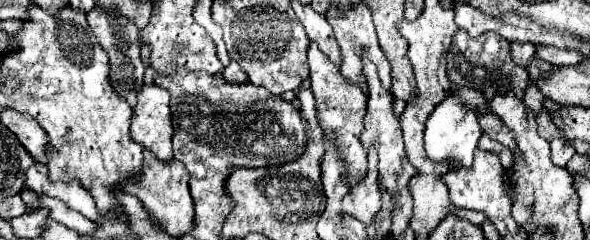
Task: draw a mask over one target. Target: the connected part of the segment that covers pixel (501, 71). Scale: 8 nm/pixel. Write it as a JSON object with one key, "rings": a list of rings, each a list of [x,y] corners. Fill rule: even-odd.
{"rings":[[[457,30],[455,38],[449,46],[449,52],[447,52],[447,78],[455,86],[467,86],[467,88],[479,90],[485,94],[487,100],[491,100],[497,92],[503,92],[509,88],[513,88],[515,94],[519,94],[519,98],[523,98],[529,74],[525,68],[513,64],[509,42],[505,38],[497,36],[495,32],[485,32],[477,38],[473,38],[465,30]]]}

